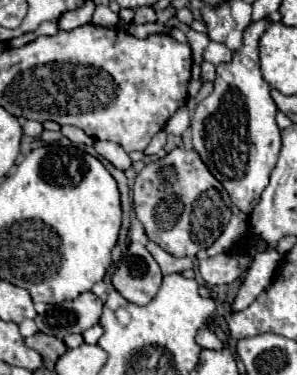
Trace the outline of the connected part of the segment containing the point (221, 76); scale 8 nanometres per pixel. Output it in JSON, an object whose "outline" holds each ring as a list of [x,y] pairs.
{"outline":[[[269,17],[251,21],[243,29],[243,47],[233,53],[229,63],[217,65],[213,91],[209,97],[197,103],[191,117],[193,149],[199,153],[201,161],[207,165],[213,177],[225,187],[231,203],[247,215],[259,201],[263,189],[269,185],[269,175],[281,149],[281,135],[275,123],[277,105],[269,95],[269,83],[259,71],[257,51],[259,37],[265,33],[269,21]]]}

